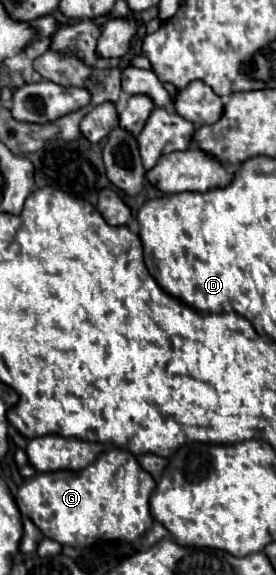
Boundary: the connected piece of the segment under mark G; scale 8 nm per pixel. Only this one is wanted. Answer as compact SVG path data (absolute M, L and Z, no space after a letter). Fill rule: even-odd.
M125 449L101 453L81 471L37 473L19 487L23 513L43 531L45 537L71 547L89 547L97 541L135 541L151 525L149 497L155 489L153 477Z

